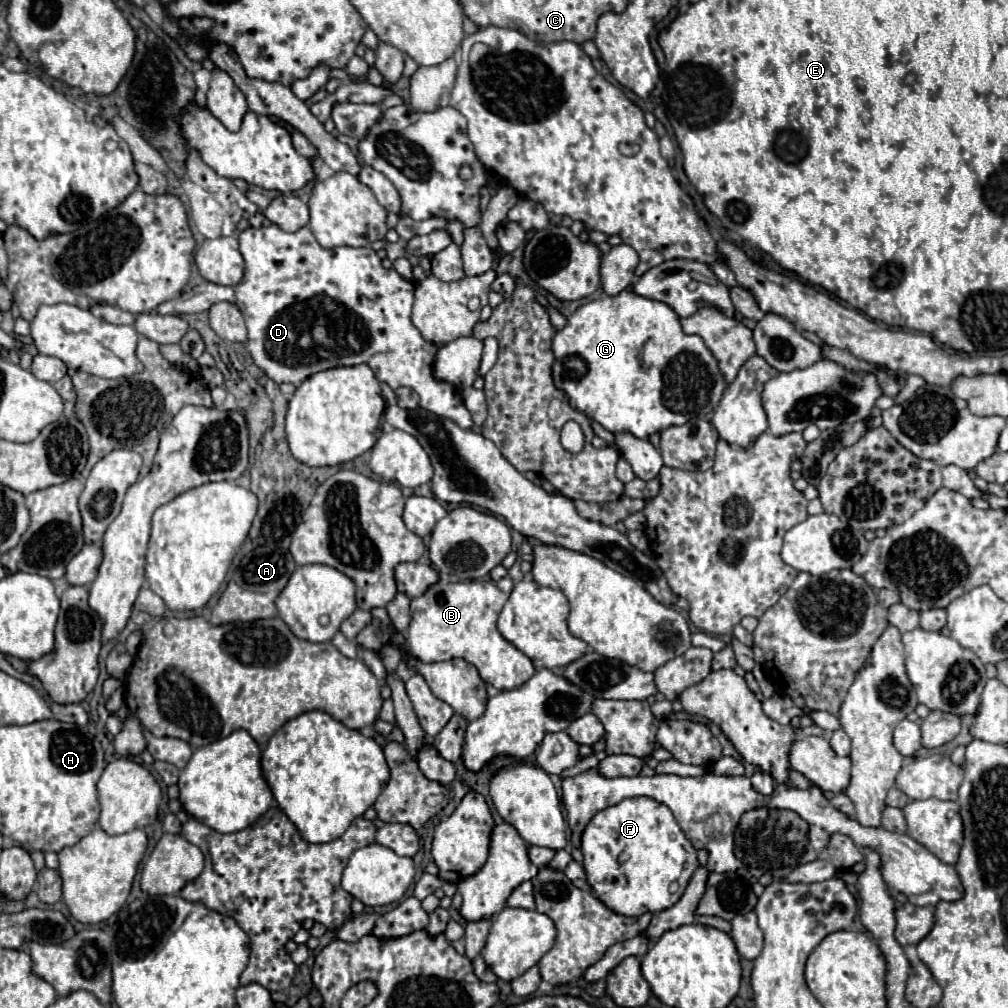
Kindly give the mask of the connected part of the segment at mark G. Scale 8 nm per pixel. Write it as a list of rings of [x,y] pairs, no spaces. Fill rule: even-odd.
[[[626,289],[578,307],[566,327],[554,335],[552,351],[556,355],[552,367],[556,387],[570,397],[572,407],[584,411],[612,433],[628,431],[646,439],[668,425],[684,425],[684,421],[696,419],[700,413],[706,417],[720,403],[726,389],[718,361],[712,357],[704,339],[684,333],[678,315],[666,303],[640,297]]]

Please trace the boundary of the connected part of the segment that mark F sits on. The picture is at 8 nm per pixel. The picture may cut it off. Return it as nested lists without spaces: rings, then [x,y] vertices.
[[[630,797],[598,811],[586,825],[580,847],[584,853],[582,865],[592,893],[618,915],[640,917],[640,913],[658,913],[672,907],[682,897],[692,873],[698,869],[696,849],[682,833],[672,811],[650,797]]]

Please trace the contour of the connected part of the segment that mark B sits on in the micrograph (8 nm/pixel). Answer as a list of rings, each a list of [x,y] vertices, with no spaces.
[[[492,581],[432,585],[424,595],[414,597],[410,603],[412,623],[404,633],[408,651],[422,663],[462,657],[480,671],[488,685],[494,685],[500,691],[524,685],[534,675],[534,665],[496,629],[496,619],[506,601],[508,595],[502,593]]]

